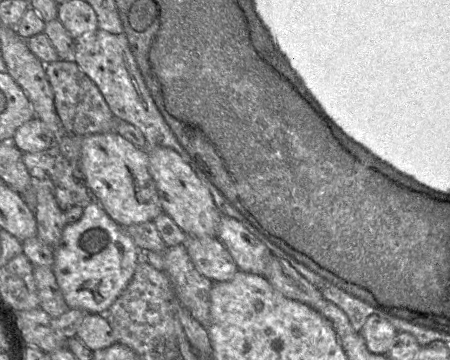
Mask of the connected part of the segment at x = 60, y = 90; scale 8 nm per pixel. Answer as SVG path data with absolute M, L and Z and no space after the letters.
M73 59L48 63L45 65L45 73L53 90L56 112L67 133L86 136L116 130L116 118L102 93Z

